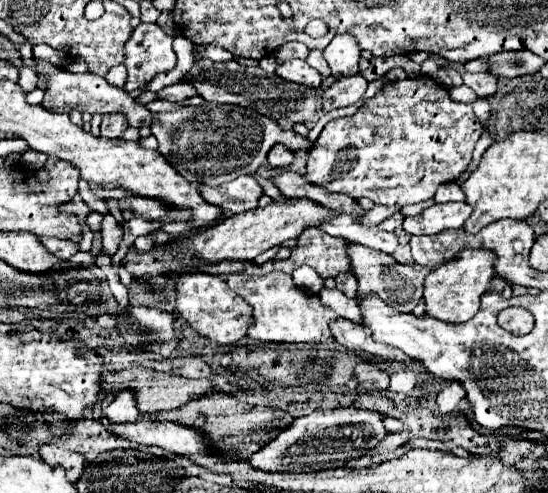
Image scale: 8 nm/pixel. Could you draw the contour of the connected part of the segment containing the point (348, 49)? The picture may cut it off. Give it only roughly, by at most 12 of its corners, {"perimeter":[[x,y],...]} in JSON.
{"perimeter":[[351,34],[335,36],[323,52],[331,76],[329,88],[339,76],[359,72],[361,48]]}

